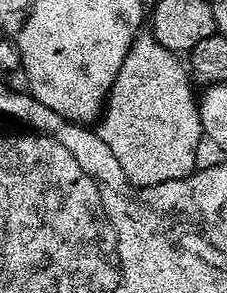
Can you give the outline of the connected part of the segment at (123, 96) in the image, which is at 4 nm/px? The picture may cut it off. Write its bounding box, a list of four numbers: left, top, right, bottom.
[98,79,204,186]

